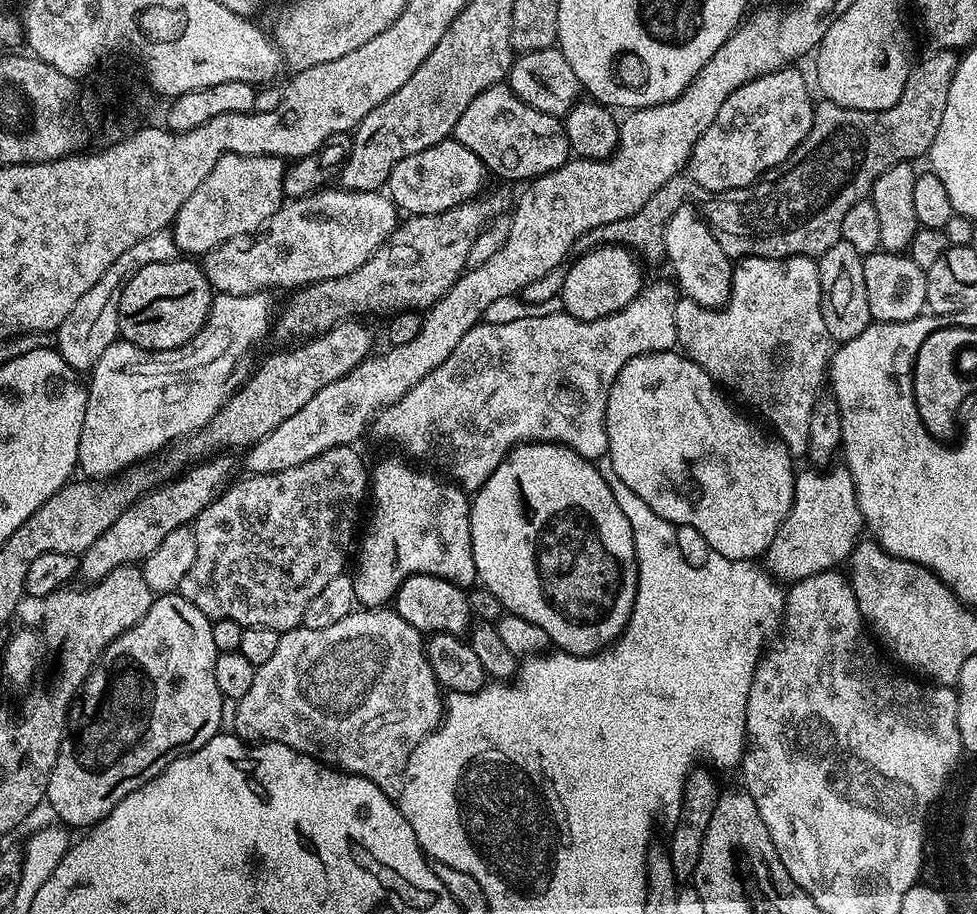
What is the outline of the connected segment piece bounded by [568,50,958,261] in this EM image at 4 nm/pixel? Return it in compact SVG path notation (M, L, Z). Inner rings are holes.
M936 50L933 56L924 61L913 63L912 72L906 78L905 89L898 102L881 112L863 112L858 109L846 109L841 105L821 102L815 105L812 114L812 125L802 138L800 145L794 150L786 162L774 166L769 172L758 177L753 184L738 190L725 192L707 192L692 180L691 175L681 174L670 178L666 186L658 186L650 198L646 198L646 206L626 218L618 218L618 222L606 222L606 226L598 226L594 230L586 230L570 246L569 257L575 258L590 250L600 248L604 244L618 244L621 248L631 248L637 257L648 260L665 259L664 227L666 222L677 210L691 206L703 216L708 229L714 234L718 246L733 258L745 256L765 256L766 258L786 258L787 256L811 256L819 258L830 246L840 241L842 217L854 206L854 202L862 202L872 195L874 182L890 166L916 162L916 159L927 157L930 146L934 142L934 134L938 134L938 126L942 126L942 114L946 114L946 98L950 98L950 82L954 82L954 74L958 56L952 50Z

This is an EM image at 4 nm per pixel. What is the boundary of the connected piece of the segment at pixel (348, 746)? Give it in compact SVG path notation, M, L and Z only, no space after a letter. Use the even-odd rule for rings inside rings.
M391 607L365 608L326 630L301 626L283 633L273 656L257 667L249 692L236 701L234 732L245 742L290 746L330 768L366 778L382 794L399 798L410 754L422 738L440 727L445 703L440 683L430 670L422 633Z

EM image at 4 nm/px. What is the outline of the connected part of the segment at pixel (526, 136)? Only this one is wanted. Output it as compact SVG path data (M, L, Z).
M504 82L482 90L482 94L462 110L454 139L474 150L491 175L493 172L504 180L531 182L567 164L570 159L563 119L526 106Z

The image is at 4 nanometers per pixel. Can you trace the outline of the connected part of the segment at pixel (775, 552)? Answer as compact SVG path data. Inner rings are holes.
M832 466L827 470L808 470L812 472L801 471L797 475L792 509L790 514L786 514L782 526L778 526L778 534L774 534L766 553L766 567L777 581L795 582L810 578L819 572L831 572L839 569L851 556L856 543L862 539L866 525L858 506L854 478L848 473L847 467L836 467Z

